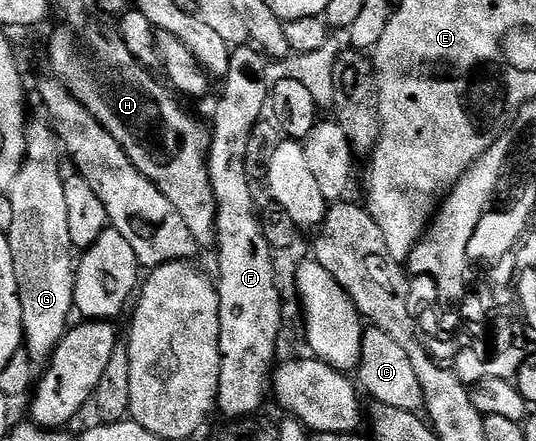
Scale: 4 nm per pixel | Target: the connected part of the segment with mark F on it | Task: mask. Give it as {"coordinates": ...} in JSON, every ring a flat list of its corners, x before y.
{"coordinates":[[255,46,233,47,232,57,230,58,230,70,226,77,228,85,224,88,224,93,220,96,220,101,216,104,216,113,210,119,210,131,212,134,212,147,208,152,208,173,212,178,212,189,216,198,216,239,215,243,220,244,220,280,218,279,218,291,220,293,220,381,218,382,218,394,216,395,216,403,218,412,228,416,224,418,252,418,257,415,256,412,264,404,264,399,270,396,270,377,274,371,276,360,276,343,280,340,280,327,284,324,284,304,280,301,280,288,276,285,276,264,272,261,274,257,274,249,266,242,266,234,262,234,262,226,258,215,258,207,256,208,256,200,252,197,253,181,248,179,248,171,246,170,246,146,250,146,250,134,254,130,254,126,260,123,265,115,264,107,270,104,270,80,268,84,268,76,264,71,267,70,269,61,265,55]]}

